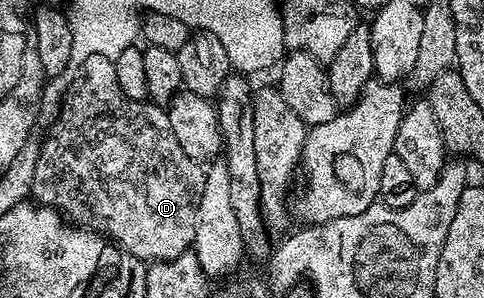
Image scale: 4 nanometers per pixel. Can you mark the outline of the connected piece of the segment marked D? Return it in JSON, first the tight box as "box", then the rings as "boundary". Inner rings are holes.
{"box":[32,53,203,263],"boundary":[[[102,53],[91,55],[76,66],[74,73],[77,74],[72,74],[59,115],[41,141],[32,196],[42,205],[53,206],[70,222],[108,237],[143,263],[184,258],[185,249],[187,253],[193,243],[199,195],[203,195],[202,162],[191,159],[179,147],[175,131],[171,131],[171,119],[162,106],[148,99],[136,101],[123,95],[112,57],[104,57]]]}

